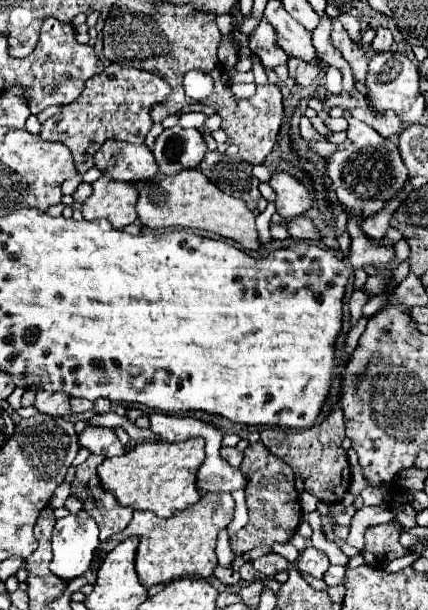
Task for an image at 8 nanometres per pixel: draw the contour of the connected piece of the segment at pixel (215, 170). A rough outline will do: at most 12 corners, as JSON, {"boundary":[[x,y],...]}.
{"boundary":[[208,151],[200,171],[220,191],[256,209],[258,179],[252,165]]}

